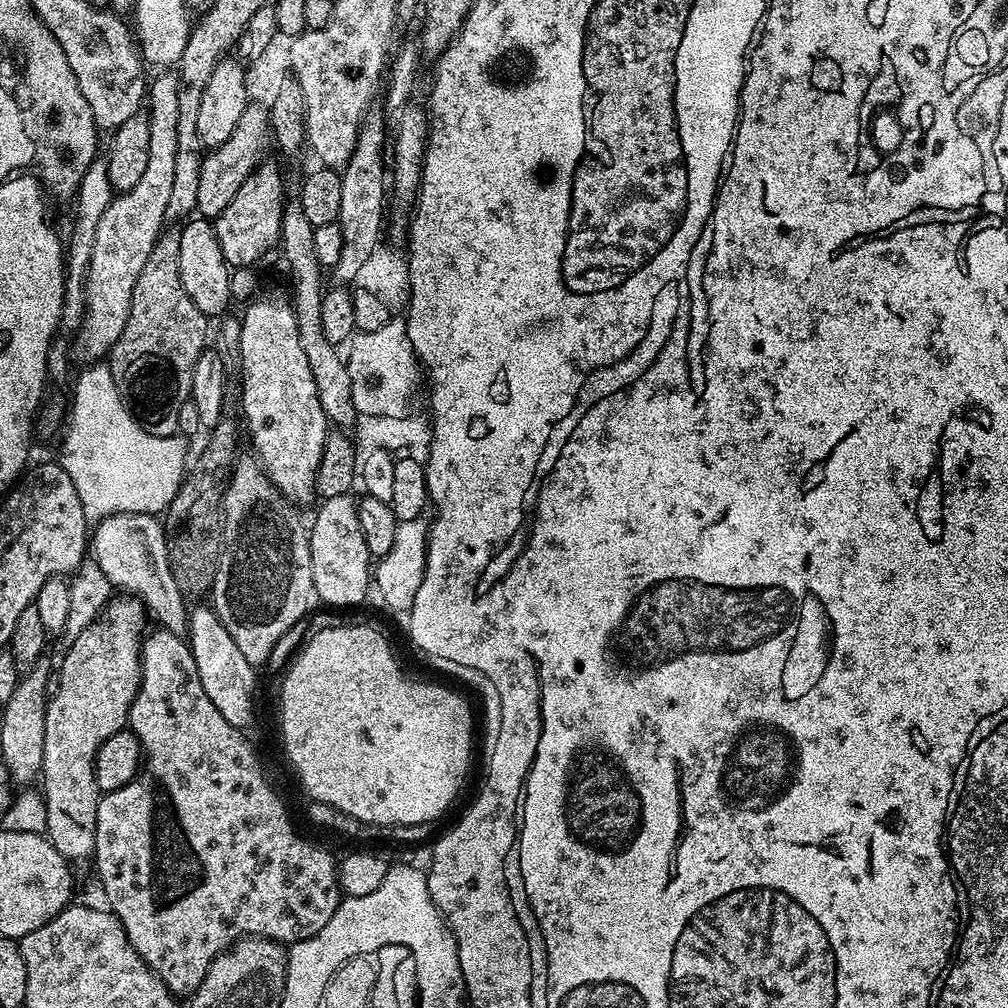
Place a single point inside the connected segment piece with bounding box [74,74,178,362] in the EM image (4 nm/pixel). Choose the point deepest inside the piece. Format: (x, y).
(133, 222)

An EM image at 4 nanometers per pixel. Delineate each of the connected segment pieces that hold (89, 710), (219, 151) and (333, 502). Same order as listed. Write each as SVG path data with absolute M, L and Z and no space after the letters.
M120 594L108 601L100 613L82 634L71 637L72 645L60 664L60 685L55 685L46 710L46 746L42 750L40 776L44 780L42 795L46 806L46 835L48 841L69 862L84 860L96 850L98 826L98 802L102 795L96 784L96 752L110 734L125 731L128 711L136 701L140 689L140 649L144 643L146 609L143 601L133 595Z
M256 102L248 103L246 110L242 110L242 118L238 118L238 126L234 126L234 134L230 134L222 146L211 149L200 161L196 212L201 217L215 218L230 206L234 194L242 190L242 184L265 159L264 151L270 148L271 136L272 120L268 117L268 108Z
M351 495L335 496L329 500L324 500L321 503L321 508L317 510L316 517L313 518L312 524L310 520L310 531L308 533L308 541L310 542L310 566L314 570L314 586L316 587L316 595L322 601L325 600L325 605L331 606L336 610L345 610L344 608L352 608L355 604L364 604L368 599L368 586L372 578L374 569L374 557L370 554L370 550L366 550L366 538L362 534L362 526L358 522L358 510L356 509L357 501Z

